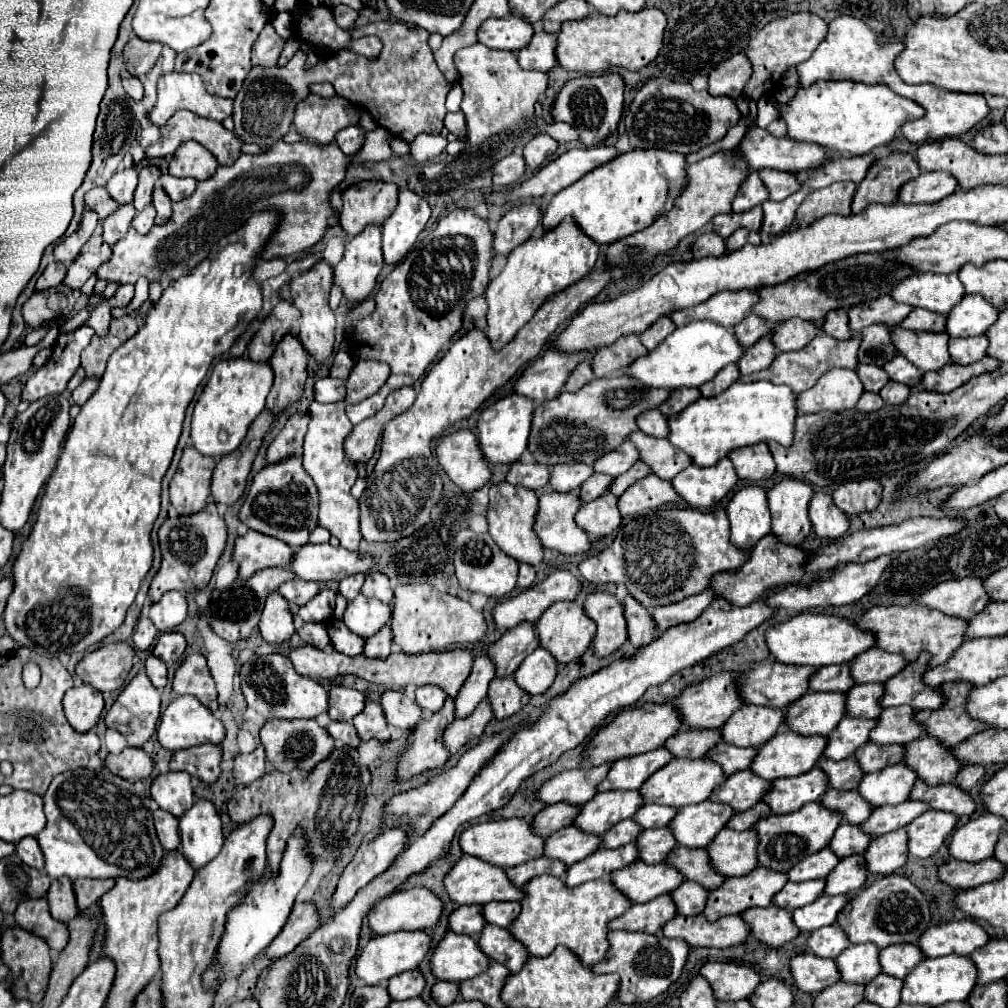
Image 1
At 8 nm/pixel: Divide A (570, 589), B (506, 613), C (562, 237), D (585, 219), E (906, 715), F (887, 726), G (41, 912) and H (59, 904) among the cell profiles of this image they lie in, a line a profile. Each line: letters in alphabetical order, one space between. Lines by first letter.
A B
C
D
E F
G
H

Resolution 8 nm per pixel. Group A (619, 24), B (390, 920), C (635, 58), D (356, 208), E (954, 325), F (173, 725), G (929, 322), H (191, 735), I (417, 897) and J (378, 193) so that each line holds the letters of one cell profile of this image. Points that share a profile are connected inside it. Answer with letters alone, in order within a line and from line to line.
A C
B I
D J
E
F H
G

